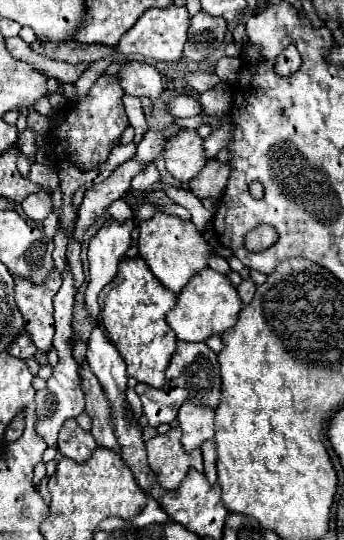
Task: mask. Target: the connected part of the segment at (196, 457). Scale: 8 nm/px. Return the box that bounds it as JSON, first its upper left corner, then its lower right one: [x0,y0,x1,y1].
[146,428,202,490]

